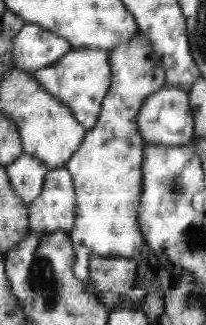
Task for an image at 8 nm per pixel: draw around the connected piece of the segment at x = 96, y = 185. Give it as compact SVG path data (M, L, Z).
M142 33L132 38L128 45L122 45L118 49L112 50L112 53L109 54L109 62L112 68L112 84L104 95L100 118L97 119L96 126L85 131L85 137L76 152L68 159L66 166L71 171L76 197L75 221L70 232L71 241L75 245L74 271L75 277L83 282L89 293L99 294L90 276L89 264L92 253L102 257L120 256L136 260L138 263L136 284L123 297L128 302L127 308L141 309L144 306L146 294L150 294L150 292L166 293L171 286L167 269L161 266L158 257L141 235L138 210L138 200L143 192L143 152L147 144L139 133L137 115L144 105L144 100L165 86L165 74L162 72L161 63L154 56L152 46L149 45L148 39Z

